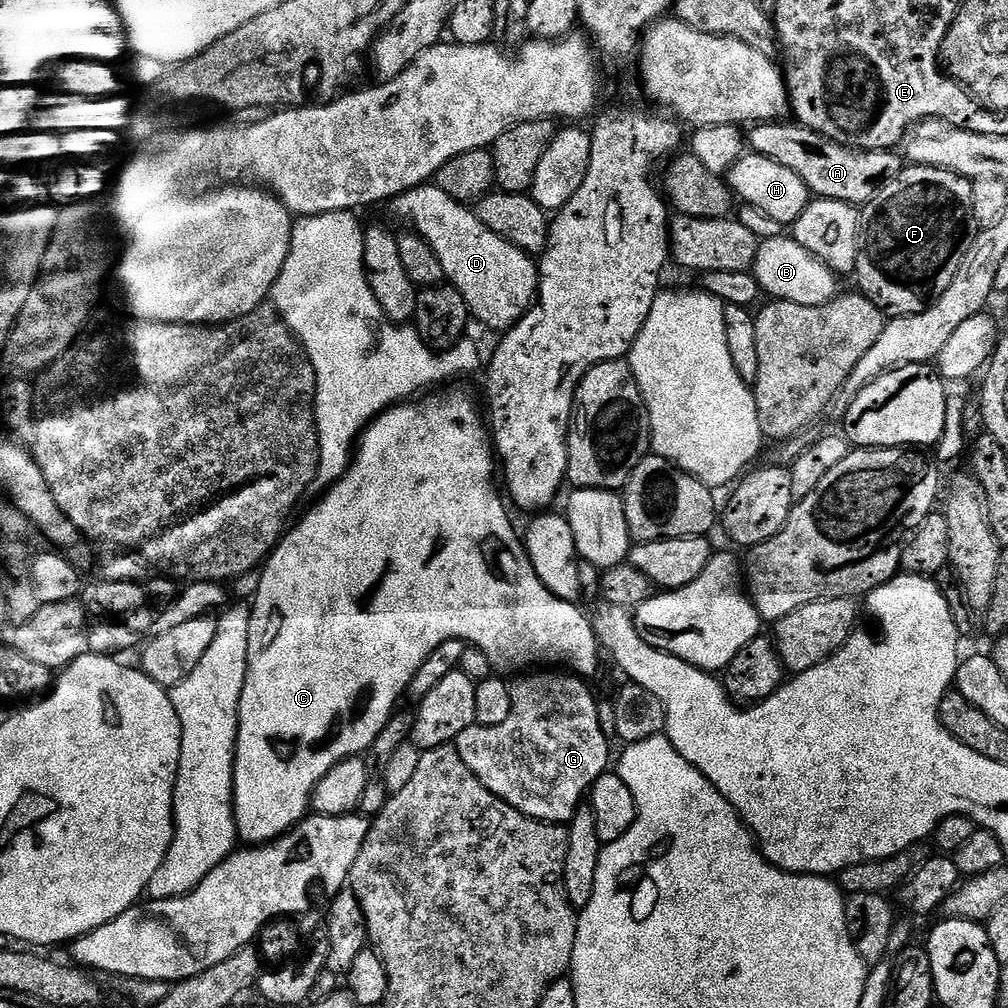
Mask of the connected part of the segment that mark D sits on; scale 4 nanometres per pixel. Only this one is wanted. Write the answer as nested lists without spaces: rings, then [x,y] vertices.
[[[432,182],[422,184],[419,188],[412,188],[397,196],[391,201],[390,208],[396,211],[398,219],[416,227],[413,228],[415,235],[421,236],[438,254],[447,283],[458,289],[462,298],[466,298],[469,313],[475,319],[477,316],[486,327],[493,328],[496,334],[503,334],[513,328],[536,303],[540,291],[537,261],[518,246],[506,242],[506,238],[494,234],[494,230],[486,227],[469,205],[459,204],[457,200],[450,198],[450,194],[446,194],[446,190],[436,187]]]

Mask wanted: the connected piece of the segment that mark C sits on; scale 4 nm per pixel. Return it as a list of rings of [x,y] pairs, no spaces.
[[[444,392],[444,393],[442,393],[442,394],[441,394],[441,396],[432,396],[432,397],[430,397],[430,398],[429,398],[429,400],[424,400],[424,401],[422,401],[422,402],[421,402],[421,404],[416,404],[416,403],[417,403],[417,402],[401,402],[401,403],[399,403],[399,404],[397,404],[397,405],[396,405],[396,407],[394,407],[394,408],[390,408],[390,409],[388,409],[388,411],[386,411],[386,412],[384,412],[384,413],[382,413],[382,414],[381,414],[381,416],[378,416],[378,417],[376,417],[376,419],[375,419],[375,420],[373,420],[373,421],[372,421],[372,423],[371,423],[371,424],[369,424],[369,425],[368,425],[368,427],[367,427],[367,428],[365,428],[365,429],[364,429],[364,431],[363,431],[363,433],[362,433],[362,435],[361,435],[361,437],[360,437],[360,439],[359,439],[359,441],[358,441],[358,447],[357,447],[357,448],[356,448],[356,449],[355,449],[355,452],[354,452],[354,455],[353,455],[353,457],[352,457],[352,466],[351,466],[351,468],[349,468],[349,469],[348,469],[348,473],[346,473],[346,475],[344,475],[344,476],[343,476],[343,478],[342,478],[342,479],[341,479],[341,480],[339,480],[339,482],[337,482],[337,483],[336,483],[336,484],[334,484],[334,485],[332,485],[332,487],[331,487],[331,488],[329,488],[329,489],[327,489],[327,491],[325,491],[325,492],[324,492],[324,493],[323,493],[323,495],[324,495],[324,497],[322,497],[322,498],[321,498],[321,500],[320,500],[320,502],[321,502],[321,504],[320,504],[320,505],[318,505],[318,506],[317,506],[317,508],[316,508],[316,509],[314,509],[314,510],[313,510],[313,512],[312,512],[312,514],[311,514],[311,515],[310,515],[310,516],[309,516],[309,517],[308,517],[308,518],[307,518],[307,519],[306,519],[306,520],[305,520],[305,521],[304,521],[304,522],[303,522],[303,523],[302,523],[302,524],[300,524],[300,525],[298,525],[298,526],[297,526],[297,528],[296,528],[296,529],[294,529],[294,530],[293,530],[293,532],[292,532],[292,529],[291,529],[291,531],[289,531],[289,532],[288,532],[288,533],[287,533],[287,535],[285,535],[285,536],[284,536],[284,537],[283,537],[283,539],[281,539],[281,541],[280,541],[280,543],[279,543],[279,544],[277,544],[277,545],[276,545],[276,551],[275,551],[275,552],[273,552],[273,553],[272,553],[272,555],[271,555],[271,556],[269,556],[269,557],[268,557],[268,559],[267,559],[267,561],[266,561],[266,563],[265,563],[265,564],[264,564],[264,565],[263,565],[263,568],[262,568],[262,573],[263,573],[263,572],[264,572],[264,577],[262,577],[262,578],[261,578],[261,580],[260,580],[260,589],[258,589],[258,590],[257,590],[257,592],[256,592],[256,604],[255,604],[255,603],[253,603],[253,604],[252,604],[252,605],[251,605],[251,609],[252,609],[252,625],[251,625],[251,626],[250,626],[250,642],[249,642],[249,643],[248,643],[248,673],[247,673],[247,674],[246,674],[246,686],[245,686],[245,687],[244,687],[244,690],[243,690],[243,696],[242,696],[242,702],[241,702],[241,703],[240,703],[240,729],[239,729],[239,730],[238,730],[238,738],[237,738],[237,739],[236,739],[236,770],[235,770],[235,786],[236,786],[236,790],[235,790],[235,798],[236,798],[236,826],[237,826],[237,834],[238,834],[238,836],[239,836],[239,839],[240,839],[240,840],[241,840],[241,841],[243,841],[243,843],[244,843],[244,844],[245,844],[245,845],[248,845],[248,846],[259,846],[259,845],[261,845],[261,844],[271,844],[271,843],[272,843],[272,841],[274,841],[274,840],[276,840],[276,839],[277,839],[277,838],[278,838],[278,837],[280,837],[280,836],[285,836],[285,834],[286,834],[286,833],[288,833],[288,832],[290,832],[290,831],[292,831],[292,829],[293,829],[293,828],[295,828],[295,827],[296,827],[296,825],[297,825],[297,824],[299,824],[299,823],[300,823],[300,821],[301,821],[301,820],[303,820],[303,819],[305,819],[305,817],[307,817],[307,816],[308,816],[308,815],[309,815],[309,812],[310,812],[310,805],[311,805],[311,804],[312,804],[312,803],[313,803],[313,800],[314,800],[314,793],[315,793],[315,790],[316,790],[316,787],[317,787],[317,786],[318,786],[318,784],[319,784],[319,783],[320,783],[320,782],[322,782],[322,778],[326,778],[326,774],[330,774],[330,770],[334,770],[334,766],[338,766],[338,764],[339,764],[339,763],[340,763],[340,762],[342,762],[342,761],[343,761],[343,760],[348,760],[348,759],[350,759],[350,758],[351,758],[351,757],[352,757],[352,756],[360,756],[360,755],[361,755],[361,754],[364,754],[364,753],[367,753],[367,752],[368,752],[368,751],[369,751],[369,749],[371,749],[371,747],[372,747],[372,743],[373,743],[373,742],[374,742],[374,738],[378,738],[378,734],[382,734],[382,730],[383,730],[383,729],[384,729],[384,728],[385,728],[385,726],[386,726],[386,725],[387,725],[387,724],[388,724],[388,719],[390,719],[390,717],[392,717],[392,716],[393,716],[393,714],[394,714],[394,713],[395,713],[395,712],[396,712],[396,711],[397,711],[397,708],[398,708],[398,705],[396,705],[396,703],[398,703],[398,702],[399,702],[399,700],[400,700],[400,695],[401,695],[401,696],[402,696],[402,697],[403,697],[403,696],[404,696],[404,695],[405,695],[405,693],[407,693],[407,690],[408,690],[408,684],[409,684],[409,682],[410,682],[410,681],[412,681],[412,679],[413,679],[413,678],[414,678],[414,674],[415,674],[415,673],[416,673],[416,672],[417,672],[417,671],[418,671],[418,670],[419,670],[419,669],[420,669],[420,667],[421,667],[421,666],[422,666],[422,662],[423,662],[423,661],[424,661],[424,660],[425,660],[425,659],[426,659],[426,658],[427,658],[427,656],[429,656],[429,654],[431,654],[431,652],[433,652],[433,650],[435,650],[435,648],[437,648],[437,647],[438,647],[438,646],[442,646],[442,642],[446,642],[446,641],[447,641],[447,640],[462,640],[462,641],[465,641],[465,642],[467,642],[467,643],[468,643],[468,644],[469,644],[469,645],[471,645],[471,647],[474,647],[474,648],[481,648],[481,649],[482,649],[482,651],[483,651],[483,652],[485,652],[485,654],[487,654],[487,656],[488,656],[488,657],[489,657],[489,658],[490,658],[490,662],[491,662],[491,663],[492,663],[492,667],[493,667],[493,669],[495,669],[495,671],[496,671],[496,672],[497,672],[497,673],[500,673],[500,674],[508,674],[508,673],[504,673],[504,672],[516,672],[516,673],[515,673],[515,674],[520,674],[520,673],[523,673],[523,672],[524,672],[524,671],[525,671],[525,670],[532,670],[532,669],[535,669],[535,668],[536,668],[536,667],[537,667],[537,666],[544,666],[544,665],[548,665],[548,666],[563,666],[563,667],[564,667],[564,668],[565,668],[565,669],[568,669],[568,670],[571,670],[571,671],[572,671],[572,672],[573,672],[573,673],[575,673],[575,675],[577,675],[577,676],[579,676],[579,677],[581,677],[581,678],[592,678],[592,675],[594,675],[594,674],[595,674],[595,672],[596,672],[596,667],[598,667],[598,666],[599,666],[599,664],[600,664],[600,656],[601,656],[601,652],[602,652],[602,649],[601,649],[601,647],[600,647],[600,645],[599,645],[599,643],[598,643],[598,641],[597,641],[597,638],[596,638],[596,632],[595,632],[595,630],[594,630],[594,629],[592,629],[592,621],[591,621],[591,619],[589,619],[589,617],[588,617],[588,616],[587,616],[587,615],[586,615],[586,612],[585,612],[585,616],[584,616],[584,612],[583,612],[583,610],[582,610],[582,609],[580,609],[580,608],[579,608],[579,607],[580,607],[580,606],[581,606],[581,605],[580,605],[580,604],[579,604],[579,603],[576,603],[576,602],[573,602],[573,601],[571,601],[571,600],[563,600],[563,599],[562,599],[562,598],[558,598],[558,597],[557,597],[557,596],[555,596],[555,595],[554,595],[554,594],[550,594],[550,590],[546,590],[546,586],[545,586],[545,585],[544,585],[544,583],[543,583],[543,582],[542,582],[542,578],[538,578],[538,574],[537,574],[537,573],[536,573],[536,571],[535,571],[535,570],[534,570],[534,566],[533,566],[533,565],[532,565],[532,563],[531,563],[531,562],[530,562],[530,558],[529,558],[529,557],[528,557],[528,552],[527,552],[527,550],[525,550],[525,548],[524,548],[524,541],[523,541],[523,539],[522,539],[522,536],[521,536],[521,533],[520,533],[520,532],[519,532],[519,531],[518,531],[518,532],[517,532],[517,533],[516,533],[516,528],[515,528],[515,526],[514,526],[514,525],[512,525],[512,516],[511,516],[511,514],[510,514],[510,513],[508,513],[508,508],[509,508],[509,505],[508,505],[508,504],[507,504],[507,503],[506,503],[506,500],[505,500],[505,497],[504,497],[504,496],[503,496],[503,495],[502,495],[502,492],[501,492],[501,496],[502,496],[502,497],[500,497],[500,492],[499,492],[499,490],[498,490],[498,489],[496,489],[496,480],[497,480],[497,484],[498,484],[498,456],[497,456],[497,453],[496,453],[496,452],[495,452],[495,451],[494,451],[494,437],[493,437],[493,435],[492,435],[492,433],[491,433],[491,431],[490,431],[490,428],[489,428],[489,425],[488,425],[488,424],[487,424],[487,423],[485,423],[485,421],[484,421],[484,424],[483,424],[483,422],[482,422],[482,421],[480,421],[480,412],[479,412],[479,410],[478,410],[478,409],[476,409],[476,404],[475,404],[475,402],[474,402],[474,401],[472,401],[472,400],[471,400],[471,398],[470,398],[470,397],[468,397],[468,396],[467,396],[467,394],[466,394],[466,393],[464,393],[464,392]]]

